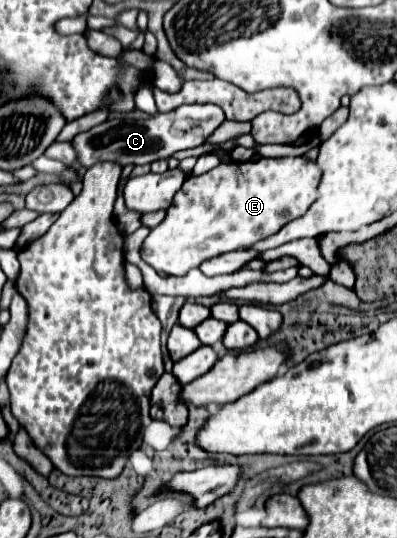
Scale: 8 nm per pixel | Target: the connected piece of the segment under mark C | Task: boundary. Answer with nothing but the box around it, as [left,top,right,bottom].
[72,104,224,168]

